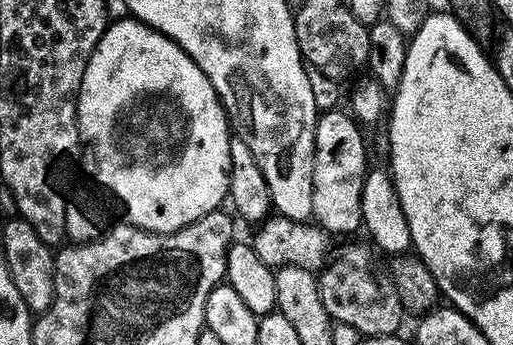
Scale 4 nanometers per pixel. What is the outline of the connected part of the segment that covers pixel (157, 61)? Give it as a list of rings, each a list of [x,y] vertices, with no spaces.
[[[133,18],[115,19],[113,23],[107,27],[105,34],[100,38],[100,42],[96,46],[96,50],[90,55],[90,61],[84,70],[82,85],[78,91],[78,129],[82,135],[82,143],[84,145],[85,155],[87,157],[90,155],[90,164],[92,167],[94,167],[94,180],[99,184],[100,187],[105,188],[105,191],[109,193],[111,197],[114,197],[118,192],[118,188],[116,188],[116,180],[112,180],[112,178],[128,178],[128,180],[130,180],[130,178],[136,178],[136,182],[138,182],[138,188],[140,188],[140,182],[142,182],[142,188],[144,188],[144,182],[146,182],[146,186],[148,186],[148,188],[150,188],[150,182],[152,182],[152,186],[154,186],[154,192],[156,192],[156,182],[166,182],[166,184],[164,184],[164,192],[166,192],[166,188],[168,188],[168,182],[172,182],[172,188],[176,186],[176,182],[180,182],[180,188],[188,188],[188,186],[192,186],[192,184],[194,184],[194,190],[198,190],[198,186],[200,186],[200,188],[204,186],[204,190],[206,190],[206,184],[208,184],[208,186],[212,184],[212,190],[214,190],[214,194],[212,194],[212,196],[216,196],[216,200],[225,201],[227,199],[228,193],[230,191],[230,137],[232,135],[232,125],[227,117],[226,109],[222,107],[222,100],[216,94],[216,90],[212,86],[212,82],[208,82],[208,78],[204,74],[204,70],[200,70],[200,66],[196,66],[196,62],[192,62],[192,58],[188,55],[188,53],[186,53],[186,51],[182,49],[177,42],[168,39],[163,32],[158,31],[156,28],[151,28],[149,24],[143,21],[135,20]]]

